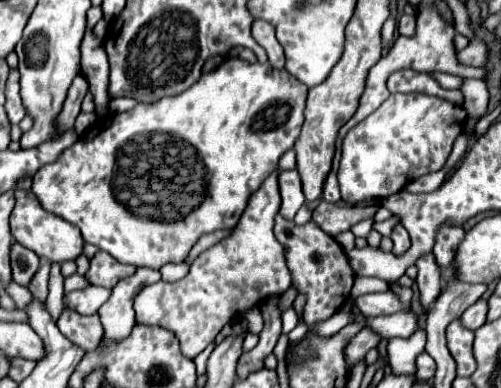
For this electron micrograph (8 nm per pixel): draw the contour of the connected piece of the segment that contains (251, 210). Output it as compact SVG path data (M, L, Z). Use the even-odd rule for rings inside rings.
M279 169L263 181L263 187L259 187L255 195L251 195L235 231L203 251L191 263L187 277L175 283L157 281L143 287L135 299L137 323L171 331L179 339L183 355L195 359L211 341L215 341L215 335L223 325L237 319L247 307L259 305L267 295L285 293L289 289L291 273L283 259L283 247L273 235L273 219L281 205L277 177Z

